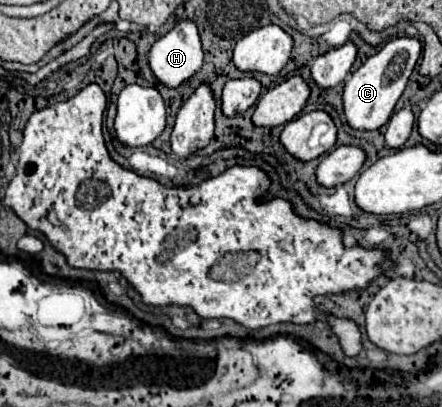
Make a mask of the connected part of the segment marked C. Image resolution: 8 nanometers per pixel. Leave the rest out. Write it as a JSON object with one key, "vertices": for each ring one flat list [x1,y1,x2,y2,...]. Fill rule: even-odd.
{"vertices":[[410,36,394,38,386,42,378,54,370,56,354,74,350,74,342,92,344,118,350,128,378,130,390,120,394,106,402,96,406,82,416,66,416,60,420,58,420,50,422,50,422,44,416,38,410,38]]}

